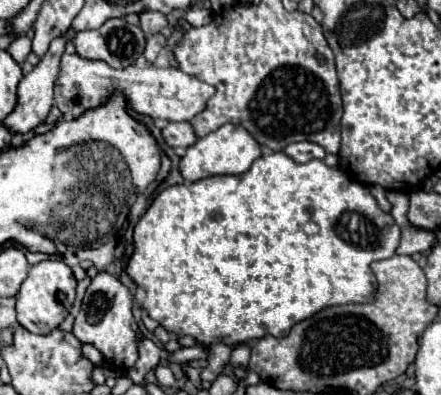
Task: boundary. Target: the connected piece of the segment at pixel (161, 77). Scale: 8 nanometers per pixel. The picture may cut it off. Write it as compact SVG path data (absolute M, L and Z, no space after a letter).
M63 53L59 65L59 77L55 81L55 105L61 109L65 119L75 119L83 111L99 107L113 91L121 91L137 113L149 115L153 119L167 119L167 121L189 121L193 115L205 109L205 103L217 93L217 89L209 83L199 81L193 75L183 73L175 67L157 67L147 65L143 69L129 65L125 69L113 69L103 61L89 61L75 55Z

